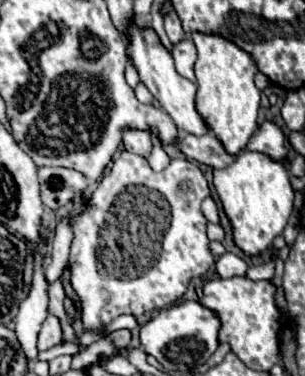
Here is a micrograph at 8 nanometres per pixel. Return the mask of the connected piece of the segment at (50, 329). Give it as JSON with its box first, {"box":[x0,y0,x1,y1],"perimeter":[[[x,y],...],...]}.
{"box":[39,315,63,351],"perimeter":[[[49,315],[39,331],[39,351],[47,351],[55,345],[61,345],[63,341],[63,331],[61,331],[61,323],[55,315]]]}

